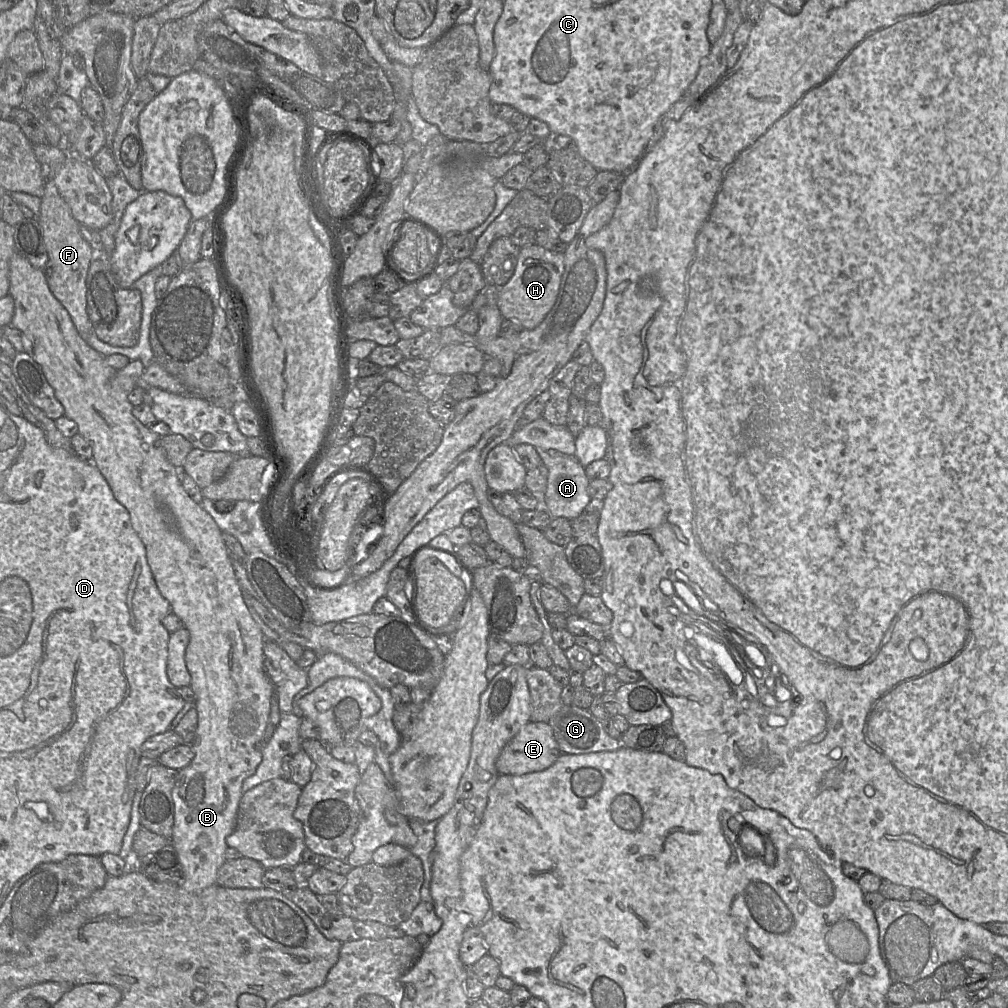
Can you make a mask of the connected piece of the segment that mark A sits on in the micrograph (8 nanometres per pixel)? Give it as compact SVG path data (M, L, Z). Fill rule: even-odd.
M543 417L516 429L503 443L509 446L529 444L539 454L543 465L547 469L547 487L542 507L552 518L565 518L573 520L581 514L591 500L588 494L590 480L585 474L585 469L579 463L575 454L575 437L566 426L550 424Z

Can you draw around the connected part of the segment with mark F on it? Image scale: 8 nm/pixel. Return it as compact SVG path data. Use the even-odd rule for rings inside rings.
M47 179L47 191L42 197L38 221L44 234L48 261L44 268L47 284L52 294L69 313L78 333L84 340L94 333L87 314L86 278L93 259L90 244L80 233L80 224L73 217L68 204Z

